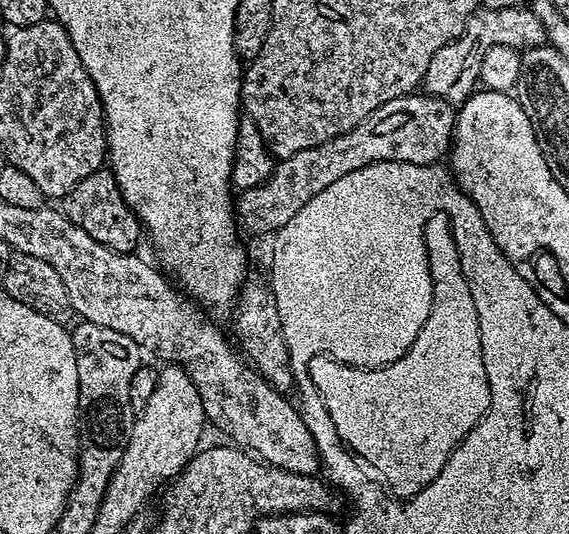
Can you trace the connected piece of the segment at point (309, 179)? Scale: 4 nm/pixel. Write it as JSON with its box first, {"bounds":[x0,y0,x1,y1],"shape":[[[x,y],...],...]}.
{"bounds":[236,94,456,237],"shape":[[[410,94],[381,104],[367,118],[363,118],[359,126],[347,130],[347,134],[339,134],[319,146],[311,146],[311,150],[299,150],[299,154],[278,159],[267,182],[236,197],[237,223],[253,236],[268,237],[287,226],[287,222],[291,222],[291,218],[295,218],[299,210],[303,210],[303,206],[319,194],[319,190],[327,190],[331,182],[339,182],[339,178],[343,178],[343,174],[351,174],[351,170],[363,170],[363,166],[377,160],[438,163],[442,159],[440,156],[450,151],[456,125],[454,105],[444,98]]]}

